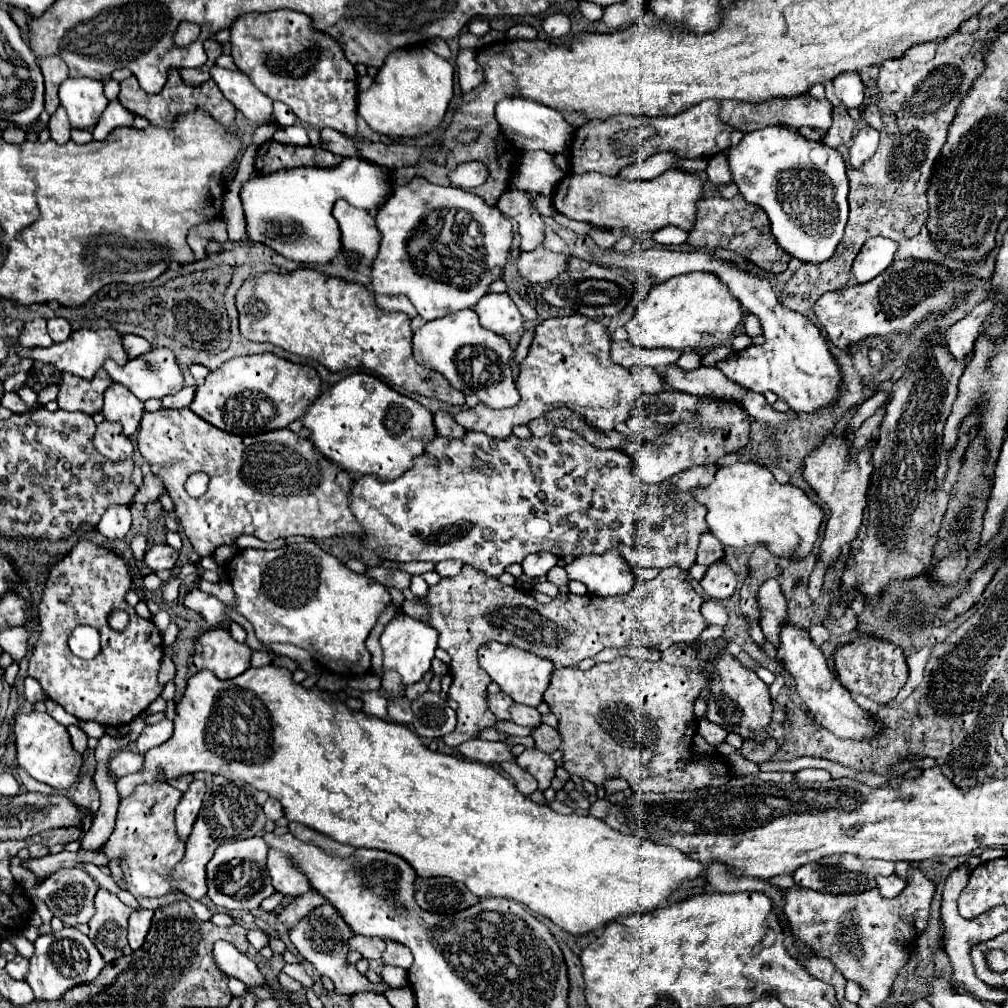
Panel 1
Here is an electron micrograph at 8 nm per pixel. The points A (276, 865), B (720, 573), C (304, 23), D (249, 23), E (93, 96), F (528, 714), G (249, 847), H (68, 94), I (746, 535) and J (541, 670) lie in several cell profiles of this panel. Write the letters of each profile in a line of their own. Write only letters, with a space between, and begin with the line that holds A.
A
B
C D
E H
F
G
I
J

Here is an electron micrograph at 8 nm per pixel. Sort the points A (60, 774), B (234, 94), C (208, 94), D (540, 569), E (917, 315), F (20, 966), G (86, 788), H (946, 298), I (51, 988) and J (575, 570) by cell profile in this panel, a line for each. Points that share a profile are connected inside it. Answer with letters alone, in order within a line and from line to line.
A
B
C
D
E H
F
G
I
J

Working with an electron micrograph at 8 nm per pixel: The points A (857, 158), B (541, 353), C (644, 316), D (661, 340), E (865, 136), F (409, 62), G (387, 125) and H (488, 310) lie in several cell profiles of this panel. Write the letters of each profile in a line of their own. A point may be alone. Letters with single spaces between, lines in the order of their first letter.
A E
B
C D
F G
H

